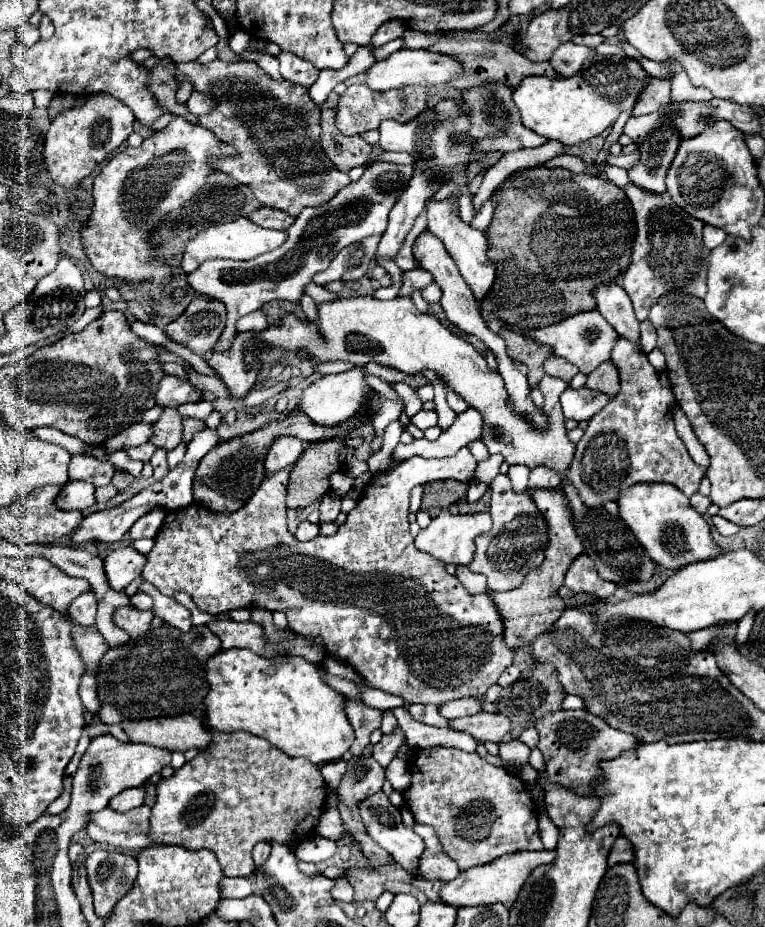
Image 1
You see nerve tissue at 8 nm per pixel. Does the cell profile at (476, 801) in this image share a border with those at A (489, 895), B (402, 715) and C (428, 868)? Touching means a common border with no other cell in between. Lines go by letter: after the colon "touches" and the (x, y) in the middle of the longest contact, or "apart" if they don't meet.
A: touches (501, 855)
B: touches (445, 746)
C: touches (440, 844)

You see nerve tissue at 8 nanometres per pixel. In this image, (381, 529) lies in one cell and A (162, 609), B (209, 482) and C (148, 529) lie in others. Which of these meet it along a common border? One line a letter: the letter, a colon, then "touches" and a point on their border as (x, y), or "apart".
A: touches (157, 589)
B: touches (233, 511)
C: touches (161, 525)

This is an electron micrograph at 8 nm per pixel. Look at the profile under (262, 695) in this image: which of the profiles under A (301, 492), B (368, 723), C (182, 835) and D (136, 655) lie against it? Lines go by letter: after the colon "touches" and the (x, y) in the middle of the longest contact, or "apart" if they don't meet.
A: apart
B: touches (350, 724)
C: touches (260, 737)
D: touches (208, 681)

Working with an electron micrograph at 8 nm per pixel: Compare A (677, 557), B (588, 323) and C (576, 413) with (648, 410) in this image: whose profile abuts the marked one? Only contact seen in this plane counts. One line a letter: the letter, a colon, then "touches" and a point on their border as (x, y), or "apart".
A: touches (653, 483)
B: touches (607, 359)
C: touches (605, 394)

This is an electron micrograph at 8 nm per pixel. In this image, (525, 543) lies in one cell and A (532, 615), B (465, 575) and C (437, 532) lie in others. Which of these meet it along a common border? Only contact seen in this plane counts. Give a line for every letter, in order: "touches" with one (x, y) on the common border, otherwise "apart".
A: touches (544, 552)
B: touches (479, 573)
C: touches (481, 535)

